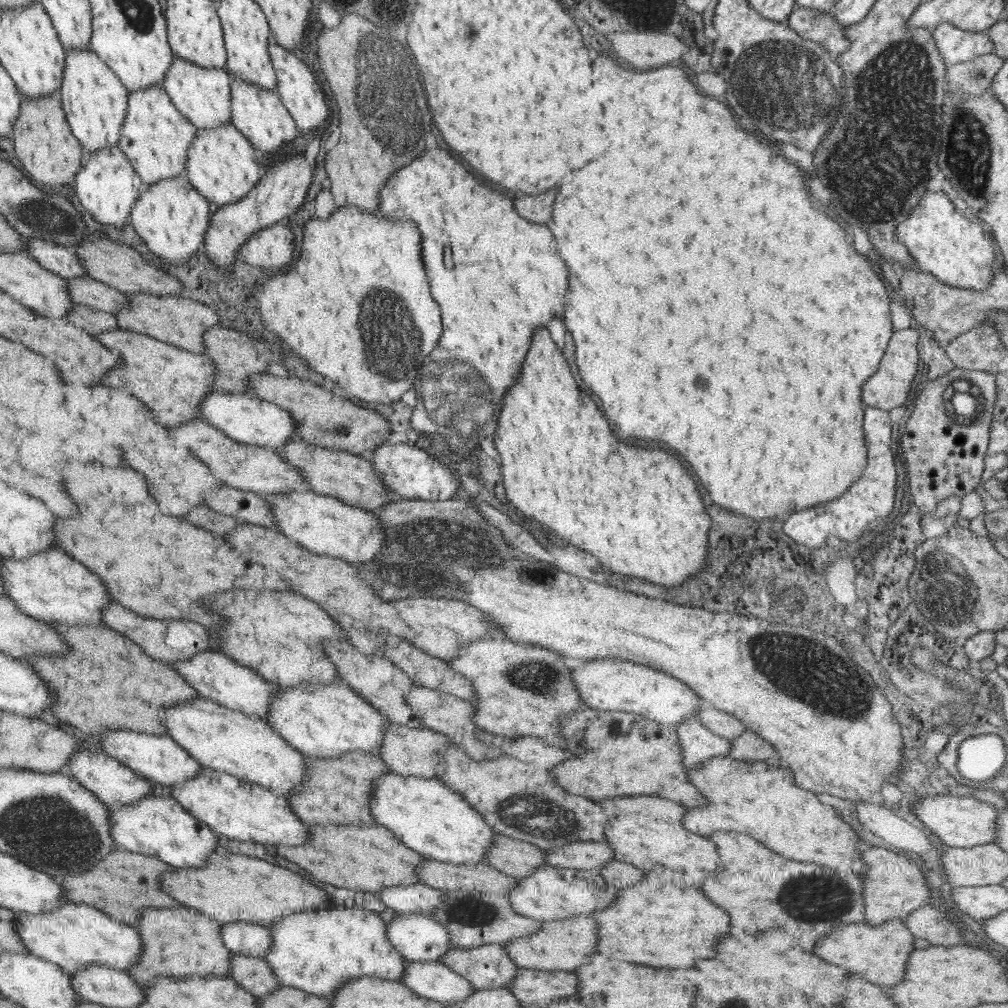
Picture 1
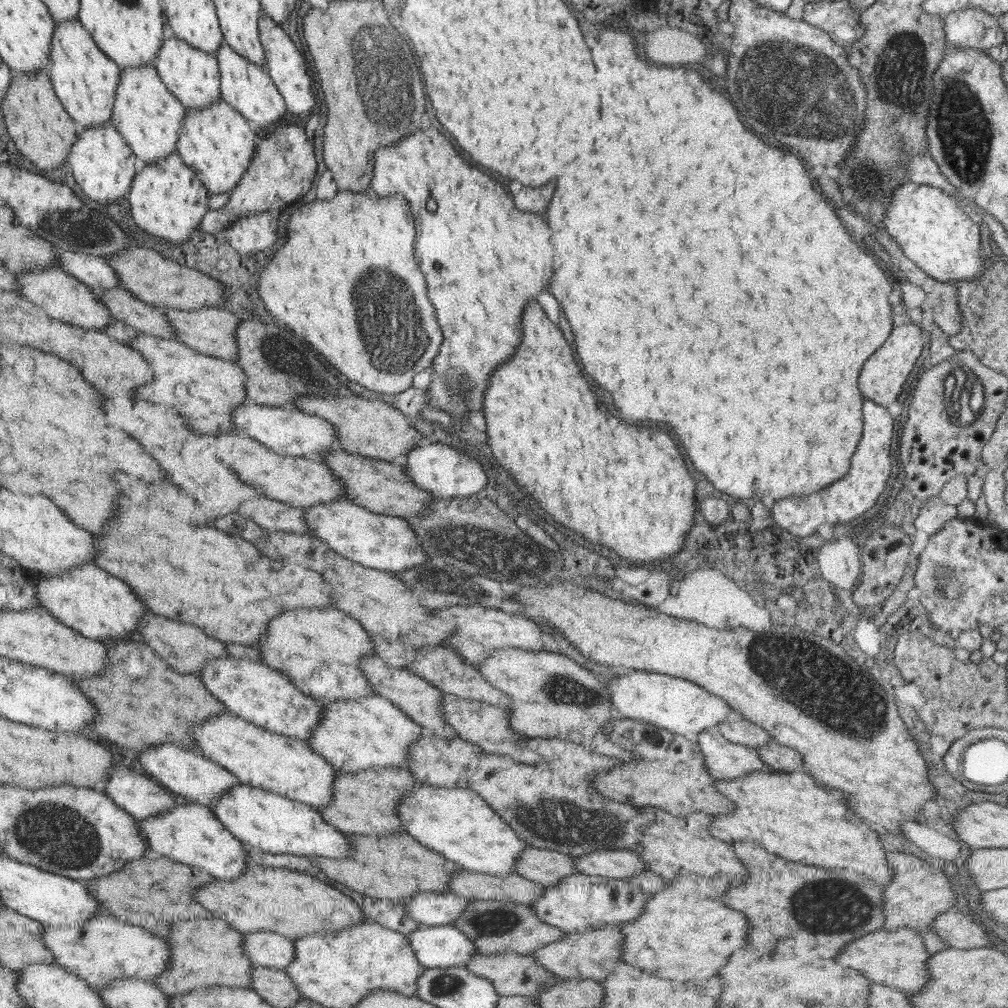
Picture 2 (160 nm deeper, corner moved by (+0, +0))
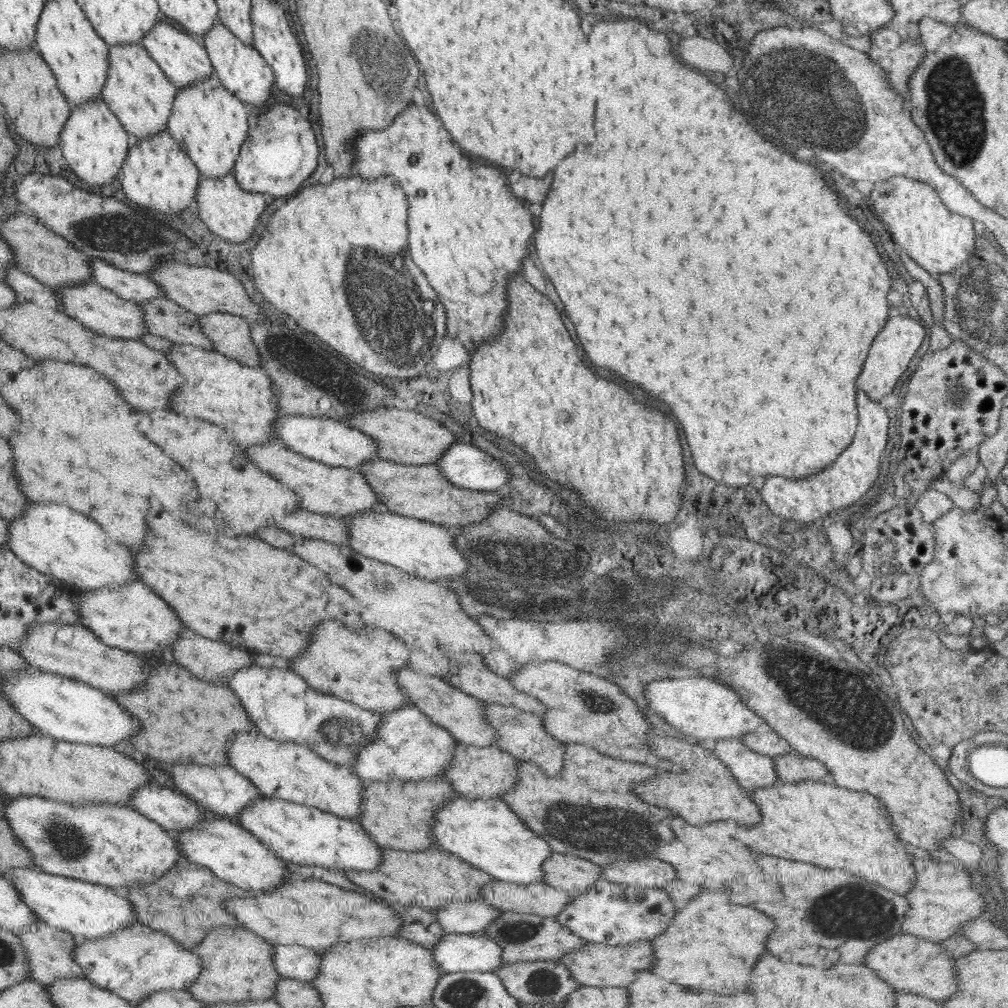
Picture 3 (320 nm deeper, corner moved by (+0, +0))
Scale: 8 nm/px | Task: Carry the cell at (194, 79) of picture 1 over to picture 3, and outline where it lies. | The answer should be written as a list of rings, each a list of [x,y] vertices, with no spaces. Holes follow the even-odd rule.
[[[164,21],[154,23],[153,29],[142,37],[141,45],[149,51],[161,70],[165,72],[166,78],[174,82],[174,86],[178,89],[214,75],[209,53],[201,41],[188,33],[177,30],[170,23],[167,24]]]

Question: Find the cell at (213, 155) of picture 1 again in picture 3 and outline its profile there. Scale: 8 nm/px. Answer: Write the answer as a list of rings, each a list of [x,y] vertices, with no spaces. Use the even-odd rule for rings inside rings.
[[[216,74],[203,81],[177,89],[176,98],[169,116],[168,132],[182,146],[182,150],[197,165],[197,169],[204,177],[221,177],[233,170],[237,158],[240,156],[241,146],[249,137],[248,112],[244,110],[242,101],[226,88]]]

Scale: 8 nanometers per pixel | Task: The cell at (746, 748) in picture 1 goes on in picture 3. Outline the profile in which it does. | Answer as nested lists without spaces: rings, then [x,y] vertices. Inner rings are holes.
[[[796,752],[774,756],[775,769],[779,780],[800,782],[801,780],[829,780],[829,770],[819,760]]]

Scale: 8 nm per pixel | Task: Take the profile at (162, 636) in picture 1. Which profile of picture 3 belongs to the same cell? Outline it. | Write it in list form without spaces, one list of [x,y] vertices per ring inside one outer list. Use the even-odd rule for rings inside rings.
[[[183,628],[179,638],[173,642],[169,657],[180,666],[189,670],[194,676],[210,683],[225,685],[228,678],[237,670],[251,668],[254,665],[251,657],[252,653],[244,648],[236,648],[231,643],[224,640],[212,640],[202,635],[196,634],[190,628]]]

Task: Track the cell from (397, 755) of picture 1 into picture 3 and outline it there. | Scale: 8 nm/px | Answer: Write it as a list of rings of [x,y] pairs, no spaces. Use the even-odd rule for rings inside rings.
[[[457,743],[457,748],[455,748],[455,758],[453,758],[451,766],[447,768],[447,772],[443,774],[442,778],[450,781],[458,794],[470,800],[480,798],[498,799],[502,794],[511,790],[511,788],[515,788],[515,784],[519,781],[516,772],[507,772],[506,768],[508,768],[509,771],[514,769],[517,770],[520,765],[521,760],[519,758],[509,757],[508,753],[505,753],[500,746],[491,745],[478,747],[472,744],[466,745]]]

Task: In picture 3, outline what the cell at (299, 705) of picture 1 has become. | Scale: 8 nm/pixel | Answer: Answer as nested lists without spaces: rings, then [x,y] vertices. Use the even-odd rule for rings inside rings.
[[[405,705],[394,712],[382,713],[383,720],[377,725],[377,736],[362,749],[352,768],[365,781],[392,781],[394,779],[410,782],[411,780],[427,780],[428,778],[442,778],[455,758],[457,738],[442,725],[431,721],[418,707]]]

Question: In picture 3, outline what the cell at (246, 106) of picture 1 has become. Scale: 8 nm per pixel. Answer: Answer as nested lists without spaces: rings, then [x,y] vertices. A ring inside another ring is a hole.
[[[221,21],[210,27],[200,41],[208,51],[214,74],[221,79],[222,84],[242,102],[252,104],[253,108],[264,108],[272,96],[271,90],[276,87],[276,75],[272,74],[273,67],[266,64],[261,53],[255,47],[242,42]]]

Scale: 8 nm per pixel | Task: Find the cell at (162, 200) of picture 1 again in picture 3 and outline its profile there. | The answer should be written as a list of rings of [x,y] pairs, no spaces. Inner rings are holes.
[[[166,131],[145,139],[134,138],[129,146],[119,180],[124,194],[146,208],[162,214],[176,214],[188,208],[197,196],[197,186],[202,174],[196,163],[182,150],[182,146]]]

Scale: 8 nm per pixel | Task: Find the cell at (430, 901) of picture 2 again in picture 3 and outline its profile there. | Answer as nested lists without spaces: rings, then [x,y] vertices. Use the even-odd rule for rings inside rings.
[[[478,898],[448,903],[435,913],[445,934],[484,934],[483,931],[490,926],[490,922],[500,916],[500,911]]]

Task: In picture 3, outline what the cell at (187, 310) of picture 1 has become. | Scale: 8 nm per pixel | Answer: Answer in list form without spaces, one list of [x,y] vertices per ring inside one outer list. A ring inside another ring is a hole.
[[[210,313],[199,316],[199,321],[214,350],[246,366],[261,366],[259,348],[251,337],[252,326],[244,317]]]

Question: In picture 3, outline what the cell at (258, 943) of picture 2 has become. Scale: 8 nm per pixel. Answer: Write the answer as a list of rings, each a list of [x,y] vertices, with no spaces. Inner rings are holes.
[[[273,945],[272,948],[274,966],[280,976],[310,983],[319,975],[318,953],[299,945]]]

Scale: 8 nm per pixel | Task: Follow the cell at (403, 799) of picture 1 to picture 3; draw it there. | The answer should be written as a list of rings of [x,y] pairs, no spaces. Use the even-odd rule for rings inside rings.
[[[457,795],[435,812],[435,824],[431,827],[440,846],[438,850],[452,852],[456,858],[472,864],[472,868],[492,874],[494,882],[518,885],[542,883],[543,864],[553,853],[546,839],[530,830],[508,803],[500,798],[470,800]]]

